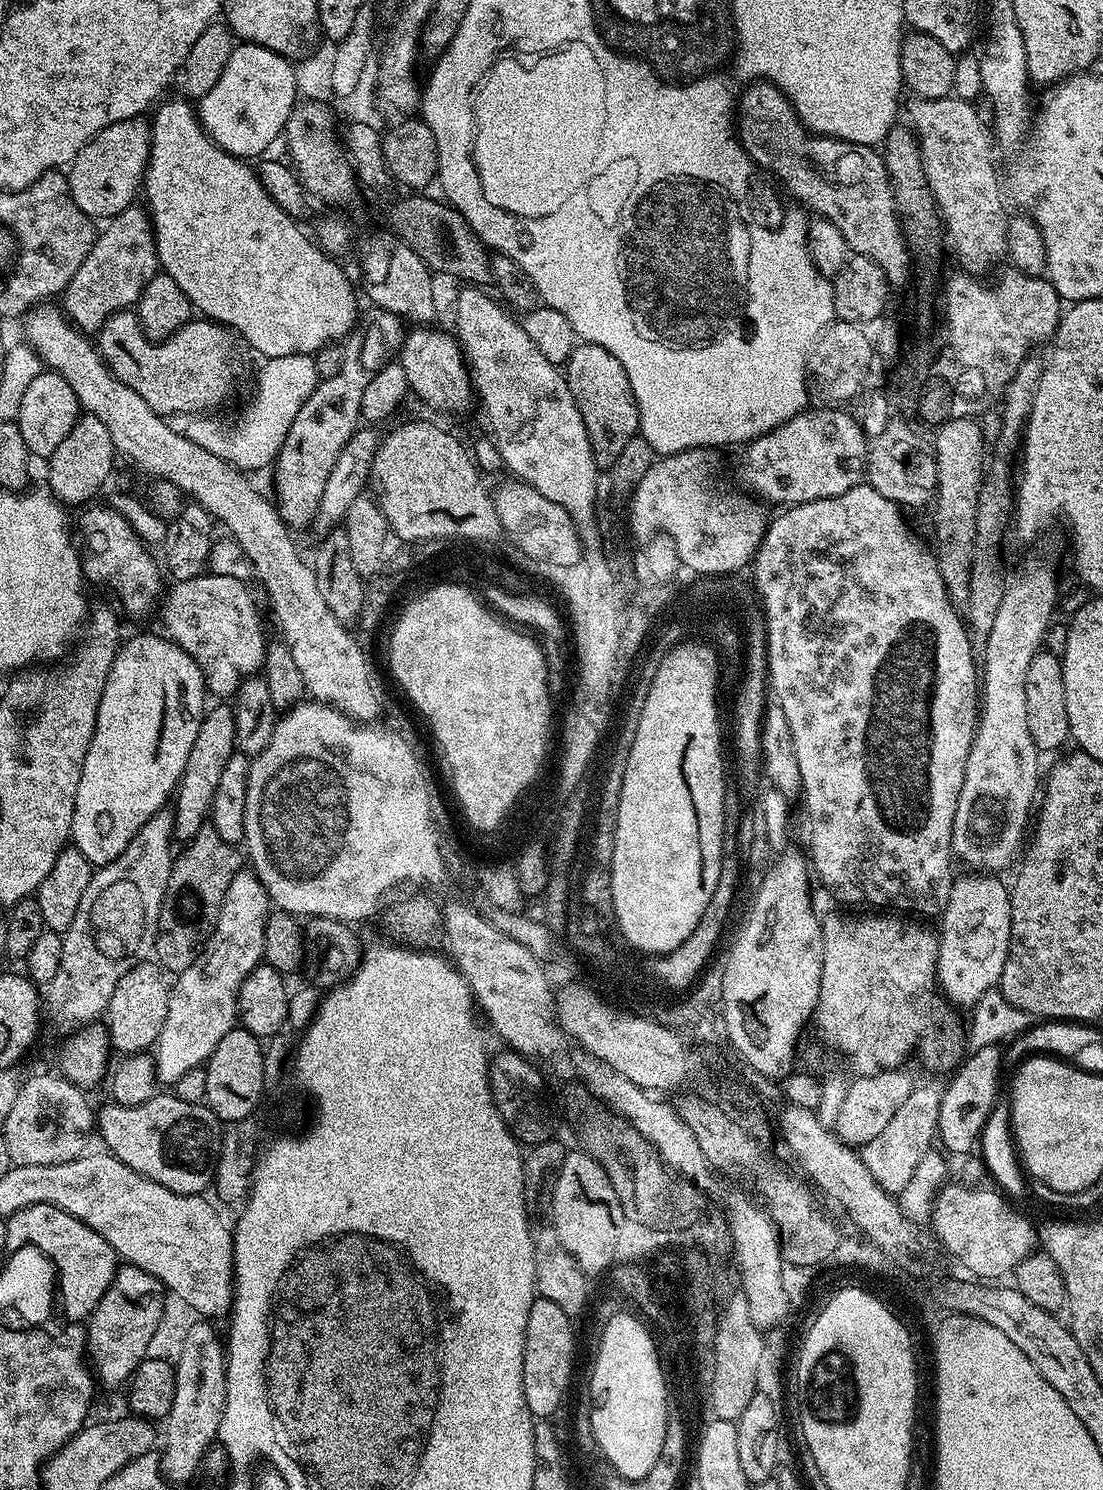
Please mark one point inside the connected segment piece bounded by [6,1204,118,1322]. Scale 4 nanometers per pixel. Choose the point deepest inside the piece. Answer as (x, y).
(85, 1264)

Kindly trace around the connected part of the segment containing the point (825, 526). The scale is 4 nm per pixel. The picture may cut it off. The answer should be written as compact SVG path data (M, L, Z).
M861 482L854 485L846 494L838 494L834 498L822 498L805 504L794 504L783 509L781 516L771 517L770 523L765 527L764 537L760 548L750 565L750 573L756 579L754 591L758 597L758 603L764 610L764 625L768 631L768 682L774 703L782 706L786 713L786 722L790 722L790 734L794 738L794 754L798 754L798 767L802 774L802 801L804 808L808 811L808 848L807 855L810 857L810 868L818 879L824 883L824 888L836 900L844 904L873 904L876 910L895 910L900 914L912 914L908 912L921 912L924 916L939 918L946 910L946 902L950 898L950 890L954 879L952 864L952 823L954 822L954 810L958 806L958 794L962 790L962 778L966 774L966 758L970 754L972 739L976 733L976 722L978 719L978 662L972 658L974 649L965 621L961 613L950 602L946 594L946 586L942 582L942 574L936 565L936 557L931 551L928 552L912 537L908 524L904 521L905 514L901 506L882 497L877 490L871 488L868 483Z

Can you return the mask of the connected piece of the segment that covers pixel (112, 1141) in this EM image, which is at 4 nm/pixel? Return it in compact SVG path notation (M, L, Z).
M175 1094L169 1096L152 1096L133 1108L123 1108L120 1104L108 1104L98 1112L98 1136L104 1139L103 1147L130 1170L158 1182L158 1186L166 1186L166 1190L174 1190L174 1194L183 1196L199 1196L213 1187L216 1167L221 1149L222 1122L211 1108L203 1103L191 1104L182 1101Z

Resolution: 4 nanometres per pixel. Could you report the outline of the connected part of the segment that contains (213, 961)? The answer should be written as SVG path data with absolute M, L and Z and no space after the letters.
M241 870L234 874L234 882L230 882L230 890L226 890L226 898L222 898L216 925L212 927L212 933L208 935L208 942L200 952L200 957L171 981L166 1022L162 1022L162 1030L154 1045L157 1081L161 1080L168 1086L174 1086L190 1070L207 1065L209 1058L214 1054L214 1046L218 1046L218 1042L222 1042L222 1038L226 1038L226 1034L230 1034L230 1030L237 1027L238 990L242 982L246 982L248 975L264 960L269 911L268 892L255 872Z

